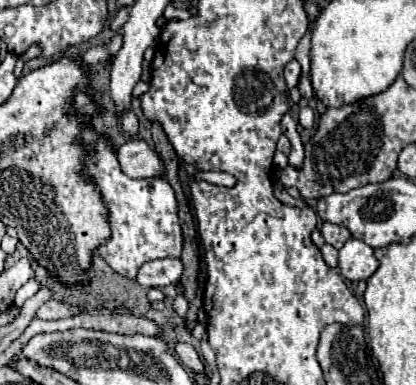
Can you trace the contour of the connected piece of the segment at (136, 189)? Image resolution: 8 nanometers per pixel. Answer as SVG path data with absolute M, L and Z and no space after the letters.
M92 126L84 128L84 142L94 146L94 158L86 158L86 174L94 178L108 210L112 210L112 238L98 248L98 254L124 278L136 278L140 266L158 258L180 258L182 230L178 224L178 204L174 190L166 180L132 180L122 174L118 158Z

